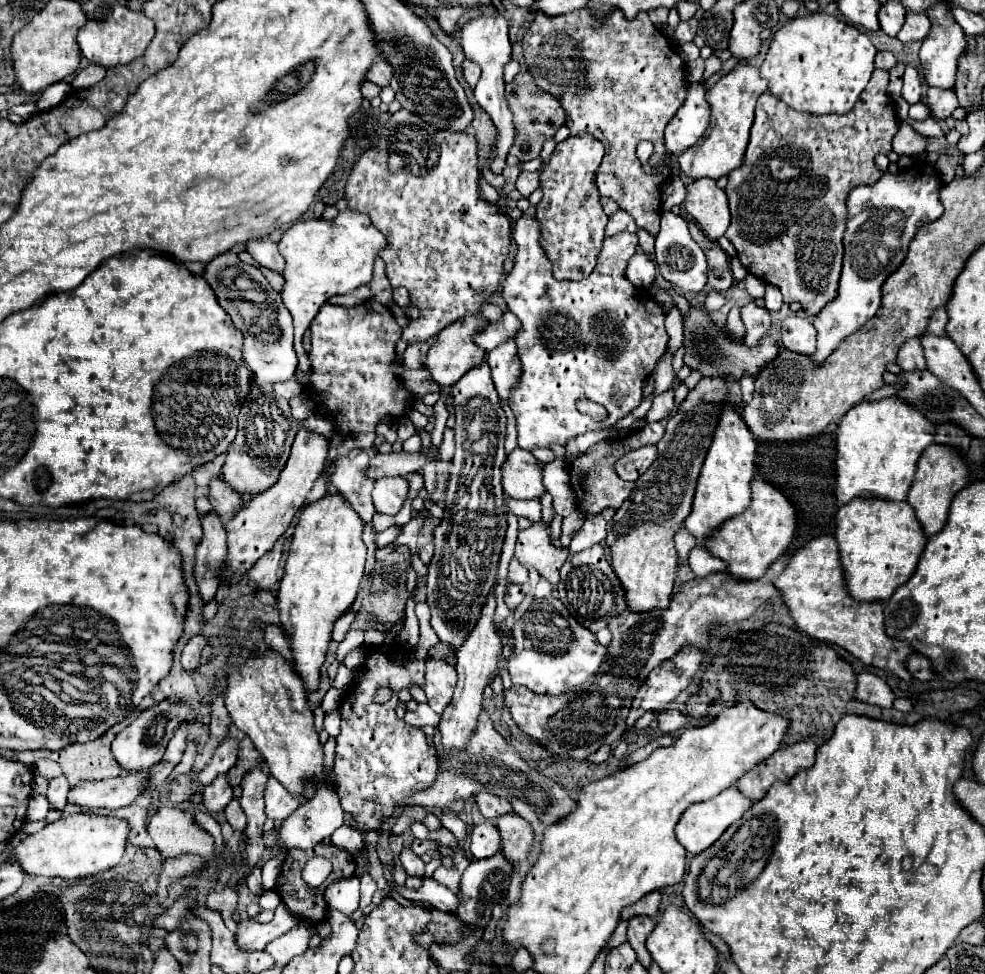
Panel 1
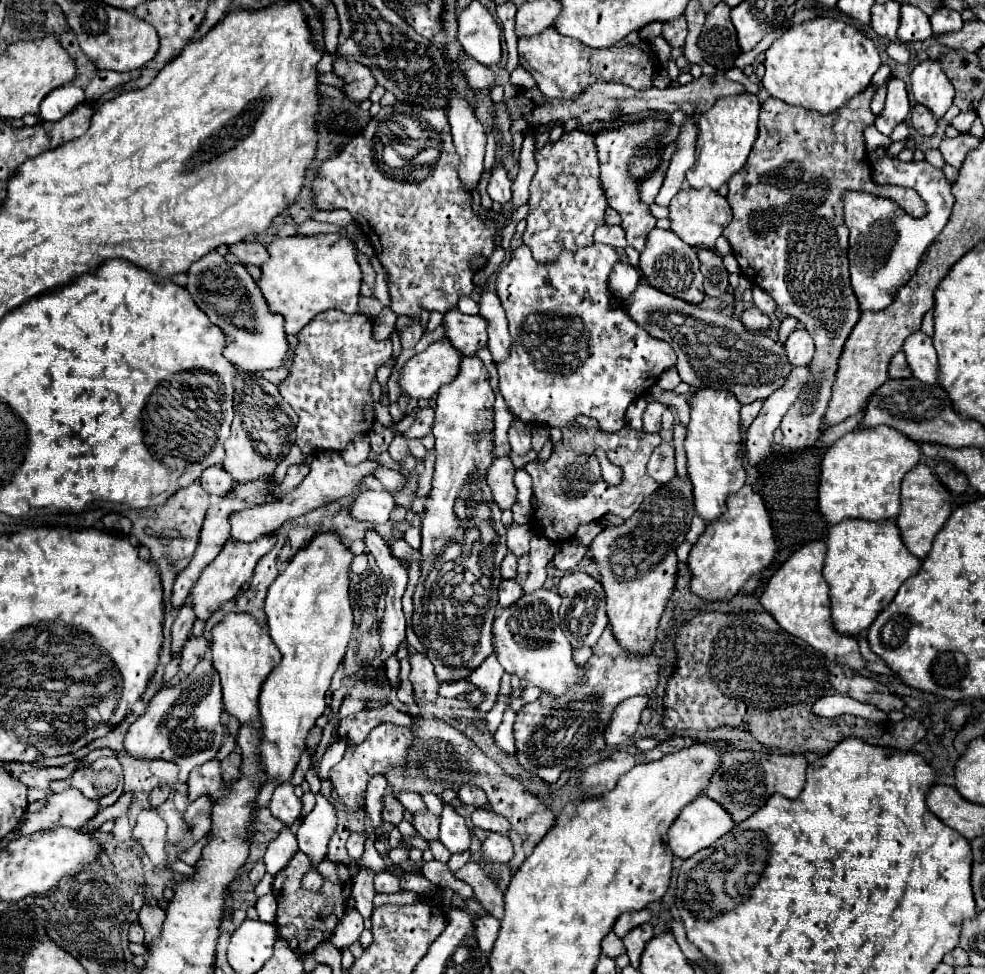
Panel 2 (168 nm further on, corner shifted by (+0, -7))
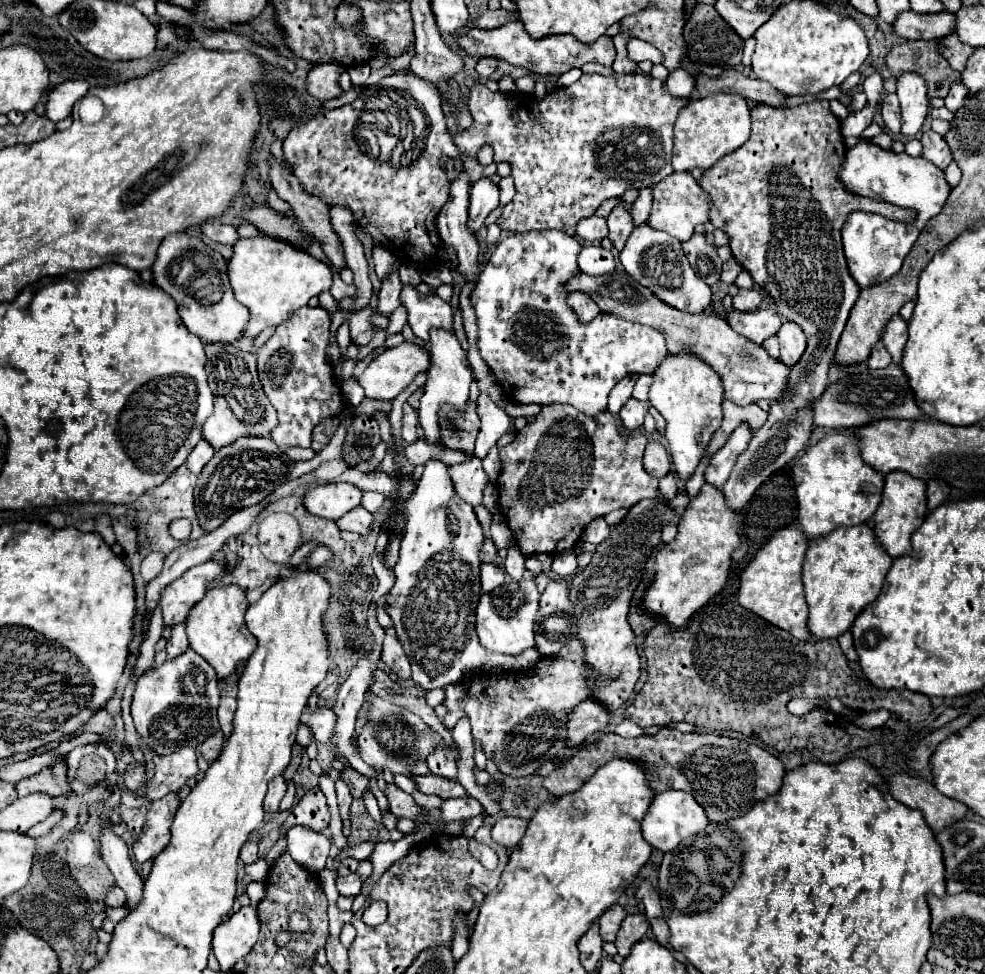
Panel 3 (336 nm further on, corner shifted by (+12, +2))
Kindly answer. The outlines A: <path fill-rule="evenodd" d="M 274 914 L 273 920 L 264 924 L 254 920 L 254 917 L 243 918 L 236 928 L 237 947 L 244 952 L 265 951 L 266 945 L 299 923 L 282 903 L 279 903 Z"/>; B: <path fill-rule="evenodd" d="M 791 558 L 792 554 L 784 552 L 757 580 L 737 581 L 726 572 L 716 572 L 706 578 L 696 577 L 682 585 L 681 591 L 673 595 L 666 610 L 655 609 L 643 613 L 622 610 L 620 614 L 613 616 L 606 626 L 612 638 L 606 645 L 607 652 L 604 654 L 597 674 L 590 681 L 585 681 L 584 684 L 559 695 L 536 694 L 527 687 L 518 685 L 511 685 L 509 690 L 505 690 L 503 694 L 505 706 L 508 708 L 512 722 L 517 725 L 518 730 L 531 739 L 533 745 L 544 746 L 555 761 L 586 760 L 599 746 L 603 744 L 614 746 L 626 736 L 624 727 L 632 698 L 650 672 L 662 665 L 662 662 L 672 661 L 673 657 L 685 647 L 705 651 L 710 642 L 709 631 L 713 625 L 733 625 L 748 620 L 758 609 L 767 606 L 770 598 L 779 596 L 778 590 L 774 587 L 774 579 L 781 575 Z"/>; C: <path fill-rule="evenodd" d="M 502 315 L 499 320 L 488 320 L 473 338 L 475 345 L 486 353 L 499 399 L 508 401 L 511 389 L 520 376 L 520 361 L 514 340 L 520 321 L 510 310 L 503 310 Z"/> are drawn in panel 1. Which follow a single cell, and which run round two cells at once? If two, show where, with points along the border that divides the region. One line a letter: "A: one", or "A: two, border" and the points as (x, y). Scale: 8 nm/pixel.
A: one
B: one
C: two, border (513, 339), (507, 338), (499, 342), (486, 353)

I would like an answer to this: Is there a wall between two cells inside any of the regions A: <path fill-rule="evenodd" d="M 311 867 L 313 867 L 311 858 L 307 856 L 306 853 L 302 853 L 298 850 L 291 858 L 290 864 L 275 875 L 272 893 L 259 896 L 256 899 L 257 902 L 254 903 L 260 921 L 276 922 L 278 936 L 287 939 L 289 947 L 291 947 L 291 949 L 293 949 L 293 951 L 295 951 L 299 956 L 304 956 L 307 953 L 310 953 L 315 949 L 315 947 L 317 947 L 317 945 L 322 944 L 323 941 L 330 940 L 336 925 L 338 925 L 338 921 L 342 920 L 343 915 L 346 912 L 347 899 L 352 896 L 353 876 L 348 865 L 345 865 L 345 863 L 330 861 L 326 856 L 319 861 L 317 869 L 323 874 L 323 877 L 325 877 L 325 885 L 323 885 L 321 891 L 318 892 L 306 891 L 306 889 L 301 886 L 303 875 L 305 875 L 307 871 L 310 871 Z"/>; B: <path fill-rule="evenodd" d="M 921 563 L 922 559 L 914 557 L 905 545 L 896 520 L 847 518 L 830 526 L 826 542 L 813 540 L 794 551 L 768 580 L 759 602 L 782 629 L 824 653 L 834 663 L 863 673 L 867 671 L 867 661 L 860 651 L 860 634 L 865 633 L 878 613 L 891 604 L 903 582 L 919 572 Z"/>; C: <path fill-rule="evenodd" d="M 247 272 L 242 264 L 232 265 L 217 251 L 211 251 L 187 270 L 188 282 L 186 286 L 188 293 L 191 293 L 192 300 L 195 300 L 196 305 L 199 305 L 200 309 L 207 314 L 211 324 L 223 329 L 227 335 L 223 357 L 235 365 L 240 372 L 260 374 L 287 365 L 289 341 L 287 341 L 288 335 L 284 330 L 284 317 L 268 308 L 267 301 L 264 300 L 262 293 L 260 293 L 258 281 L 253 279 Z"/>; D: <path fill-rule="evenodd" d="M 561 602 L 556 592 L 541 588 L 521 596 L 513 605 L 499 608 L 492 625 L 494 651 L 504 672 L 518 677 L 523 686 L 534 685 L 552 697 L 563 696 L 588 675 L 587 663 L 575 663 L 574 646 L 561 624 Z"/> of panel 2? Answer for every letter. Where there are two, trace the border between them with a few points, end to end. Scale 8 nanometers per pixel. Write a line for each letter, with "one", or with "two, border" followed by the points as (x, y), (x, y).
A: two, border (272, 892), (277, 904), (276, 921)
B: two, border (826, 542), (821, 572), (828, 584), (833, 626), (841, 632), (855, 634), (858, 637)
C: one
D: one

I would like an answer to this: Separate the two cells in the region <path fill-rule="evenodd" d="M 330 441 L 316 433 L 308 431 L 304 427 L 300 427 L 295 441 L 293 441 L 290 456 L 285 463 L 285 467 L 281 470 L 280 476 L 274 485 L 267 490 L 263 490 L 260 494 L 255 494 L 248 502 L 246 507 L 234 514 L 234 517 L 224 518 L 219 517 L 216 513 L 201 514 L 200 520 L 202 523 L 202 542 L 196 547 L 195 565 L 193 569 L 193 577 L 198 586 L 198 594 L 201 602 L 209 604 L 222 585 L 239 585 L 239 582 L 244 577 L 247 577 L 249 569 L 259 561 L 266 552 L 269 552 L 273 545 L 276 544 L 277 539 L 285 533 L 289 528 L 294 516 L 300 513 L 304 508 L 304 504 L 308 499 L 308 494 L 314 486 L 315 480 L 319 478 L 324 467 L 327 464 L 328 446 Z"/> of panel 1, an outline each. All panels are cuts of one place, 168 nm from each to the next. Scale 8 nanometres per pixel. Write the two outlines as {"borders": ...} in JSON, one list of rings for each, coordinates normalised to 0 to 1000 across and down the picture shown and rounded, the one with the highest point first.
{"borders":[[[[305,438],[297,453],[294,468],[278,498],[264,507],[259,507],[250,521],[230,532],[227,537],[230,546],[230,570],[219,589],[223,601],[243,601],[251,592],[253,584],[273,567],[281,553],[293,542],[298,530],[305,527],[313,507],[332,476],[335,453],[321,445]]],[[[219,527],[204,528],[203,534],[206,546],[204,552],[206,554],[203,560],[199,562],[196,592],[201,602],[202,614],[208,621],[212,620],[217,614],[219,615],[219,609],[224,603],[219,589],[230,570],[230,546],[228,546],[227,542],[227,532],[222,531]]]]}

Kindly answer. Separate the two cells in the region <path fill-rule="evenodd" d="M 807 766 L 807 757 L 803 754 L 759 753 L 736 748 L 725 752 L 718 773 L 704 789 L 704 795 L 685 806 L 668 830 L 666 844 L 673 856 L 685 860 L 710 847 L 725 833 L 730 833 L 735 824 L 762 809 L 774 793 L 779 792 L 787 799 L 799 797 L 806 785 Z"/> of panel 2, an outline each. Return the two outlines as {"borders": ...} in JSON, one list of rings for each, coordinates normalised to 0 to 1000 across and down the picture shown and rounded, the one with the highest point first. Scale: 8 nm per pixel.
{"borders":[[[[743,769],[736,772],[729,794],[715,815],[731,824],[742,836],[745,845],[750,846],[762,839],[770,831],[774,831],[779,820],[786,814],[796,816],[799,820],[808,820],[818,806],[820,781],[815,774],[771,773],[758,769]]],[[[715,815],[691,832],[677,854],[676,867],[681,872],[683,879],[695,883],[727,866],[736,855],[741,855],[746,846],[742,836],[731,824]]]]}

